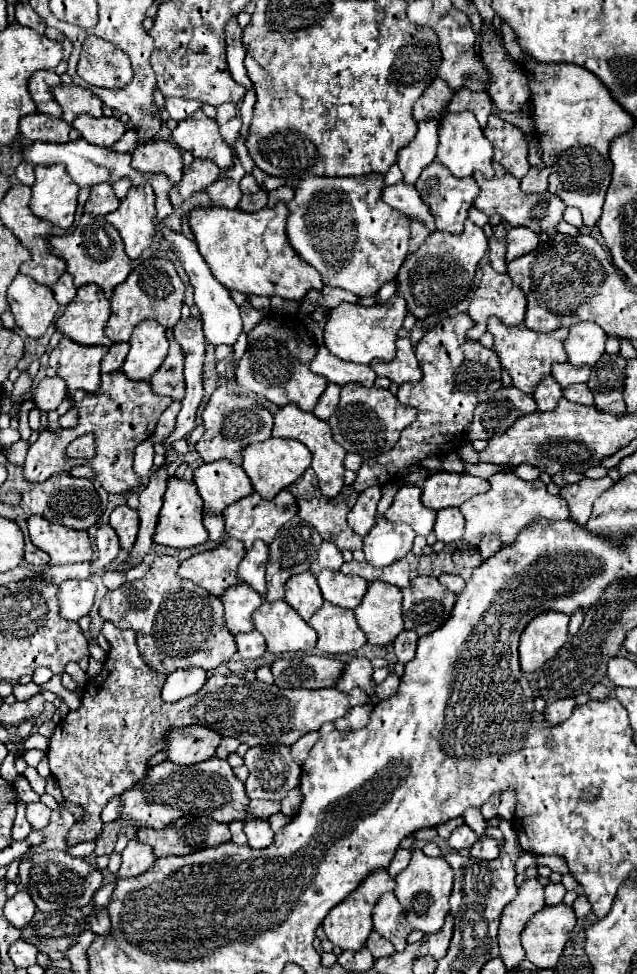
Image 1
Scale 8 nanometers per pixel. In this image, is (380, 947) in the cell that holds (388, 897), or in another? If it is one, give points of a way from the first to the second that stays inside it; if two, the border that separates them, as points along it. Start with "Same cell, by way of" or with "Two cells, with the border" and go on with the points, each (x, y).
Two cells, with the border (374, 929), (377, 932), (380, 932), (381, 936), (384, 936), (387, 940), (390, 940), (390, 943), (393, 943), (395, 945), (396, 951)

